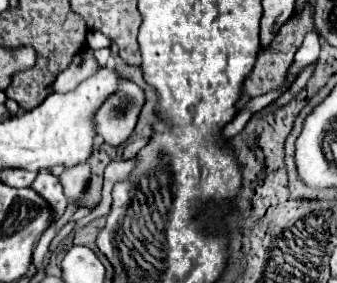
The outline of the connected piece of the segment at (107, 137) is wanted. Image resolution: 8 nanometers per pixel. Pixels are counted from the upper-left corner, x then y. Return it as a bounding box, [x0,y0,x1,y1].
[92,77,144,145]

